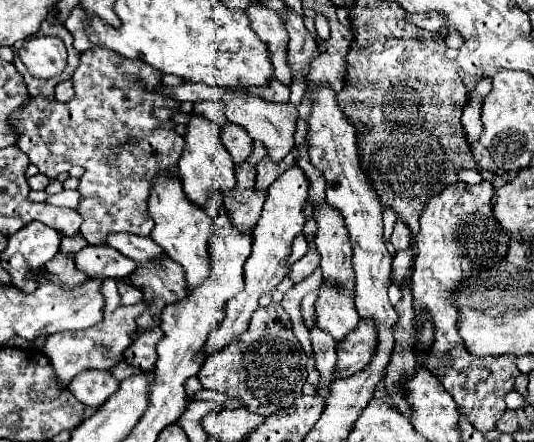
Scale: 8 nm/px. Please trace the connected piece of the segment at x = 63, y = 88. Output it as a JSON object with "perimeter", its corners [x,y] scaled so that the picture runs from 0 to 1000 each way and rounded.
{"perimeter":[[[122,181],[103,195],[103,226],[110,231],[129,231],[137,222],[137,186]]]}

